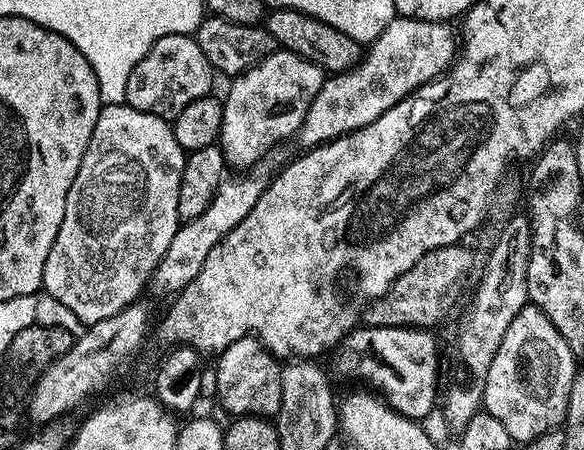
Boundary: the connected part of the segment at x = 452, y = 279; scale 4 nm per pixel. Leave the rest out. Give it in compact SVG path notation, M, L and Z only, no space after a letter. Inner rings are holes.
M465 243L444 245L435 251L427 251L415 267L399 275L393 286L379 299L372 301L365 310L364 324L388 329L432 330L445 317L445 296L457 289L457 284L473 269L473 253Z

